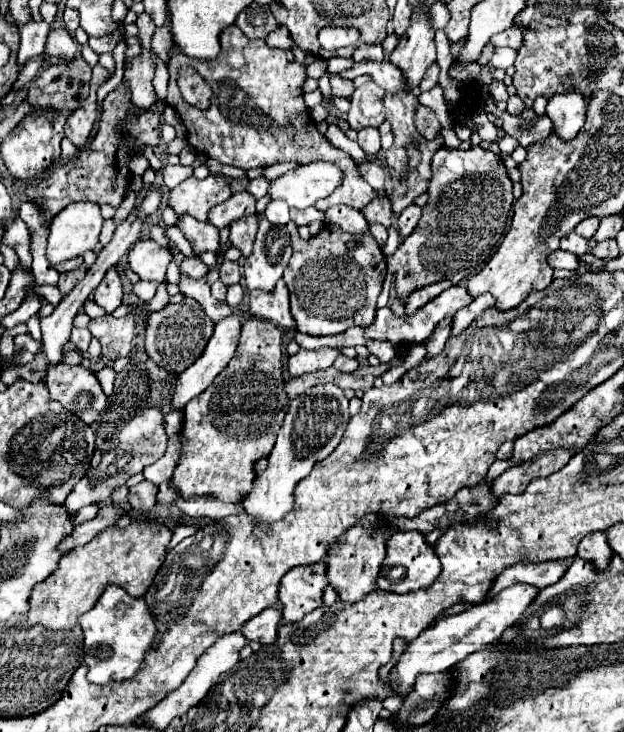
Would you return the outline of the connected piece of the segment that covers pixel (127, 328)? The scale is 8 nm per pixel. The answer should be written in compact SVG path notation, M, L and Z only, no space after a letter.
M136 309L122 319L112 315L96 317L90 321L88 331L102 343L102 355L106 359L116 361L118 357L126 357L132 351L132 337L136 327Z

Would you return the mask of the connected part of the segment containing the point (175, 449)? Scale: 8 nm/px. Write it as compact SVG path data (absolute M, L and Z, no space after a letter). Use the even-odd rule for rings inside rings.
M172 435L170 441L168 441L168 449L166 449L166 455L160 457L154 465L150 467L144 467L142 475L144 479L148 479L150 483L154 485L160 485L160 483L166 483L172 479L172 473L176 469L176 461L180 459L180 435Z

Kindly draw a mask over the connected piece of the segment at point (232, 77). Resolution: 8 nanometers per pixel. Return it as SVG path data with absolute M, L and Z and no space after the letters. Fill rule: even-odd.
M230 25L224 29L224 33L220 33L220 55L216 59L196 61L184 57L176 47L170 49L168 57L170 81L166 101L182 117L182 123L188 127L188 143L196 151L240 169L270 167L284 161L330 161L344 171L344 181L332 195L316 203L316 209L320 211L334 205L364 209L376 197L374 189L360 177L354 159L342 149L332 147L328 139L316 131L316 125L310 119L302 99L306 67L296 61L288 61L284 49L274 49L264 39L248 39L236 25ZM182 65L194 67L212 85L214 95L208 111L200 111L182 99L176 85L176 71Z

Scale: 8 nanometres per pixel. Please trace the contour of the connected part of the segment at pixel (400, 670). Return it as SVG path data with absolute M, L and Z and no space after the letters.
M518 583L518 585L512 585L504 591L500 591L498 595L494 595L492 599L488 599L480 605L472 605L458 615L448 615L448 617L442 617L440 621L436 621L432 627L422 631L418 639L408 643L406 651L398 659L396 667L390 673L394 691L404 697L412 691L412 685L414 685L414 679L418 677L418 673L446 671L446 669L454 667L456 663L464 661L464 657L468 657L470 653L476 653L476 651L484 649L486 645L490 645L492 641L498 641L500 635L506 631L506 627L514 625L520 619L520 615L532 603L536 593L538 593L536 587Z

